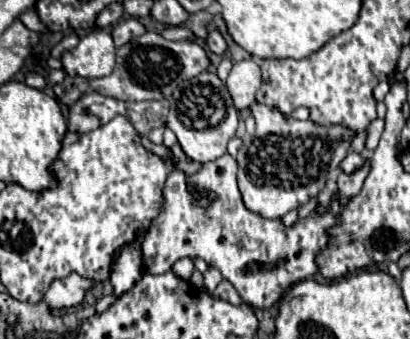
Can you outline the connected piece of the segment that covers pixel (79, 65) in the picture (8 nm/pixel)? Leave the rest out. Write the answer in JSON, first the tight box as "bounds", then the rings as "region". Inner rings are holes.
{"bounds":[63,29,115,77],"region":[[[93,29],[79,39],[75,49],[63,51],[63,69],[69,77],[105,77],[115,67],[115,45],[107,31]]]}

